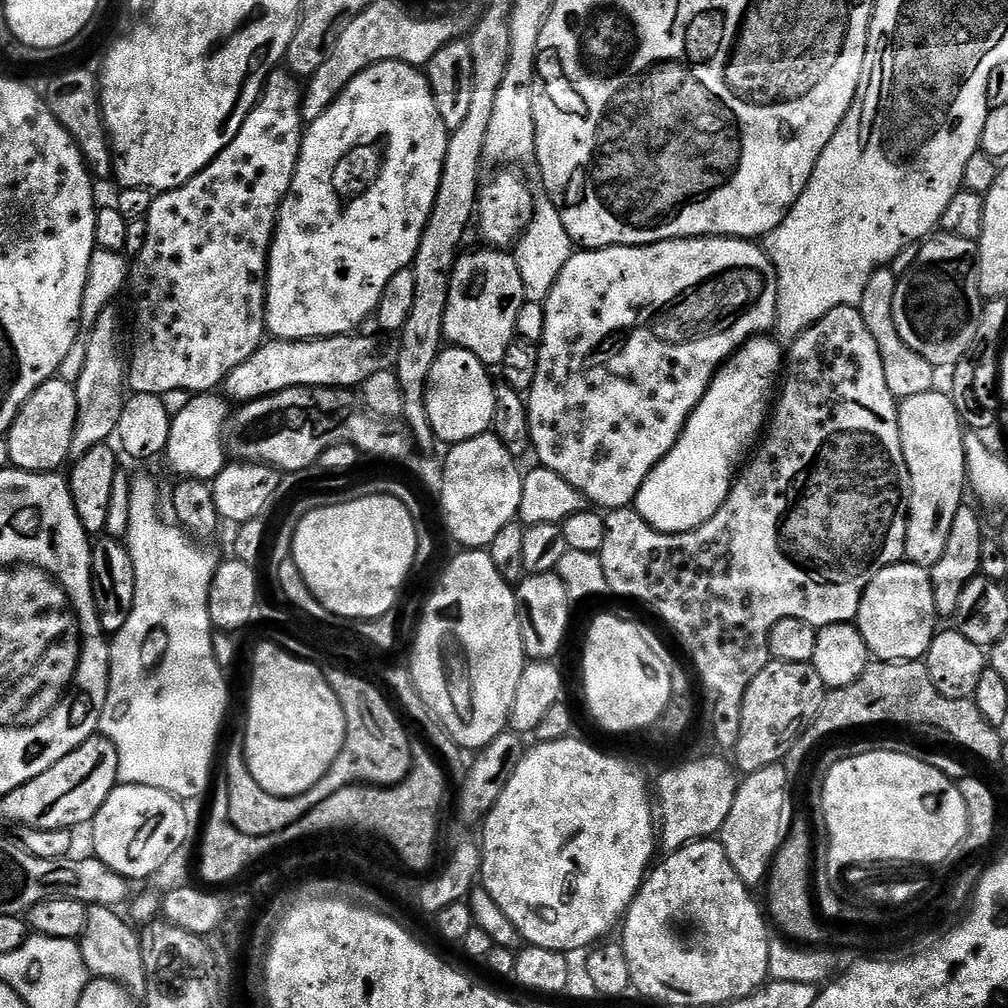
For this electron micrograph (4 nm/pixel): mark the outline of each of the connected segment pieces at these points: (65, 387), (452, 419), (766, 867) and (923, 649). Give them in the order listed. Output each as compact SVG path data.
M53 378L39 384L8 427L6 439L11 467L21 468L23 472L55 472L63 469L64 462L73 453L72 439L77 418L78 398L71 383Z
M448 346L438 353L425 387L426 410L437 441L445 440L445 445L451 446L474 436L483 436L492 428L496 384L488 377L488 372L489 365L465 348Z
M773 762L760 768L757 772L749 772L739 781L734 798L734 806L730 806L730 814L726 814L726 822L720 828L718 839L723 844L734 870L749 886L763 885L772 867L776 852L792 829L794 813L792 813L792 792L788 789L788 774L785 765Z
M901 562L901 564L888 564L885 568L877 567L871 573L867 586L864 587L862 602L858 606L858 614L855 625L860 629L862 638L866 642L869 653L877 661L902 661L920 660L927 657L930 642L938 631L938 617L936 603L934 602L934 590L929 569Z

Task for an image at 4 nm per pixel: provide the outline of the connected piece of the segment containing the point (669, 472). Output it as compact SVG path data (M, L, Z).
M768 334L753 336L720 365L675 442L642 482L634 507L651 528L685 532L702 526L722 506L738 469L765 431L766 417L786 364L781 341L772 338Z

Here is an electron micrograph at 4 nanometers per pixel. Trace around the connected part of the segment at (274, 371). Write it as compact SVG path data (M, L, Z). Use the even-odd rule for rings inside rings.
M360 335L321 336L318 340L269 339L224 377L223 391L233 401L247 402L287 388L355 389L381 367L375 342Z

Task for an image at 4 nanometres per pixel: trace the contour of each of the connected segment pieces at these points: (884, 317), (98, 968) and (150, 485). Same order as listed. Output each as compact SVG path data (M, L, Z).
M888 266L876 270L870 282L866 282L866 290L858 307L870 334L874 334L874 342L878 342L878 354L882 354L882 370L886 370L886 386L890 386L890 394L894 394L897 401L901 401L914 394L933 391L937 387L938 369L935 364L926 362L926 358L922 358L918 350L910 350L910 346L902 342L898 326L894 326L894 290L898 276L892 270Z
M93 904L88 908L86 926L78 938L82 958L93 977L118 982L133 997L140 998L146 990L146 966L142 958L140 932L116 912L119 911L107 904Z
M138 474L132 476L132 489L130 490L130 522L128 523L128 534L126 537L126 543L128 546L128 553L130 558L134 562L134 602L132 603L132 609L130 610L130 618L126 618L126 626L122 626L122 630L118 630L111 637L110 643L112 645L112 657L110 658L110 670L108 671L108 693L106 694L106 702L104 703L103 710L100 711L100 726L99 731L107 737L110 742L114 744L117 748L118 756L118 768L117 774L119 776L119 783L122 784L146 784L148 786L154 786L155 788L162 788L167 792L172 793L182 802L189 802L195 796L200 796L208 788L208 779L212 776L212 759L216 756L216 739L220 736L220 723L224 720L224 711L228 708L228 684L224 681L224 676L226 676L225 669L220 667L220 663L214 658L214 646L212 645L212 638L214 635L214 629L212 627L212 619L210 618L210 586L212 585L212 579L216 573L216 566L218 563L217 557L207 556L198 545L195 544L197 541L193 539L191 535L179 523L171 522L172 524L167 524L166 521L160 517L160 492L156 489L156 484L148 476L138 476Z

